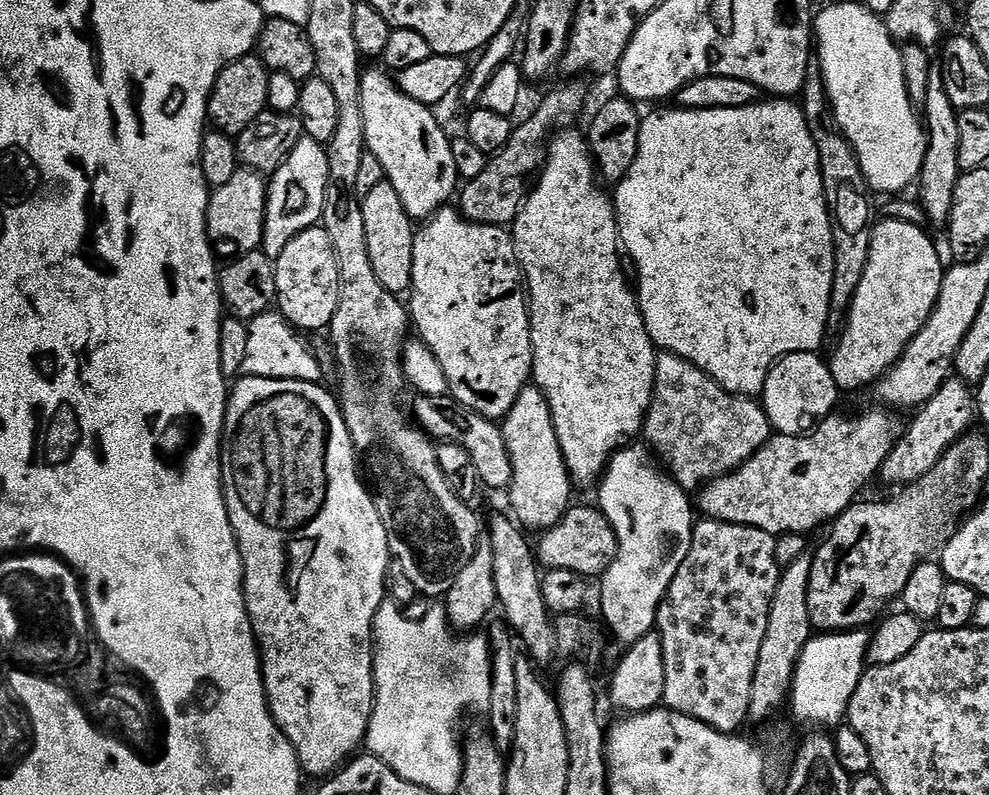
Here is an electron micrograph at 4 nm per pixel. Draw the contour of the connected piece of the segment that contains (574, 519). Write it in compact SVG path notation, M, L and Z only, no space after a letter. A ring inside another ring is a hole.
M569 507L568 513L554 527L543 529L539 533L540 545L537 543L534 551L545 569L574 570L574 574L585 578L603 577L604 571L616 557L616 535L608 527L608 519L599 507L576 507Z

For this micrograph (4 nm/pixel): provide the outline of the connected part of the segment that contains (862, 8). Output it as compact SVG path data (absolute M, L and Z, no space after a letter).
M863 2L856 4L832 4L829 8L824 8L815 13L814 16L814 48L818 53L818 63L820 73L824 79L824 85L828 91L828 97L832 103L832 113L836 119L836 124L840 128L840 132L850 142L850 146L856 152L858 162L862 166L862 174L864 181L868 183L869 189L873 193L876 192L896 192L892 194L900 194L903 188L908 188L917 183L922 170L922 162L926 158L926 150L928 149L928 134L925 125L922 123L921 117L918 115L918 109L912 104L910 94L907 93L906 79L903 74L903 64L901 54L901 45L888 33L885 21L881 19L877 13L868 8Z

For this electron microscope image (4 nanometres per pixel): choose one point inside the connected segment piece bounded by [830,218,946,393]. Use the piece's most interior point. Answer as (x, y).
(900, 286)

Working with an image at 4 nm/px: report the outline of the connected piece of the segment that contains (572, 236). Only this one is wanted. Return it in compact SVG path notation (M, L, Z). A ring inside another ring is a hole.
M560 130L551 137L544 167L510 231L530 297L531 379L544 392L568 474L573 485L580 486L595 485L613 452L625 447L631 436L641 435L656 381L658 349L644 325L637 293L620 269L622 245L613 197L600 189L601 181L587 139L581 133L579 136L568 131L572 130Z

